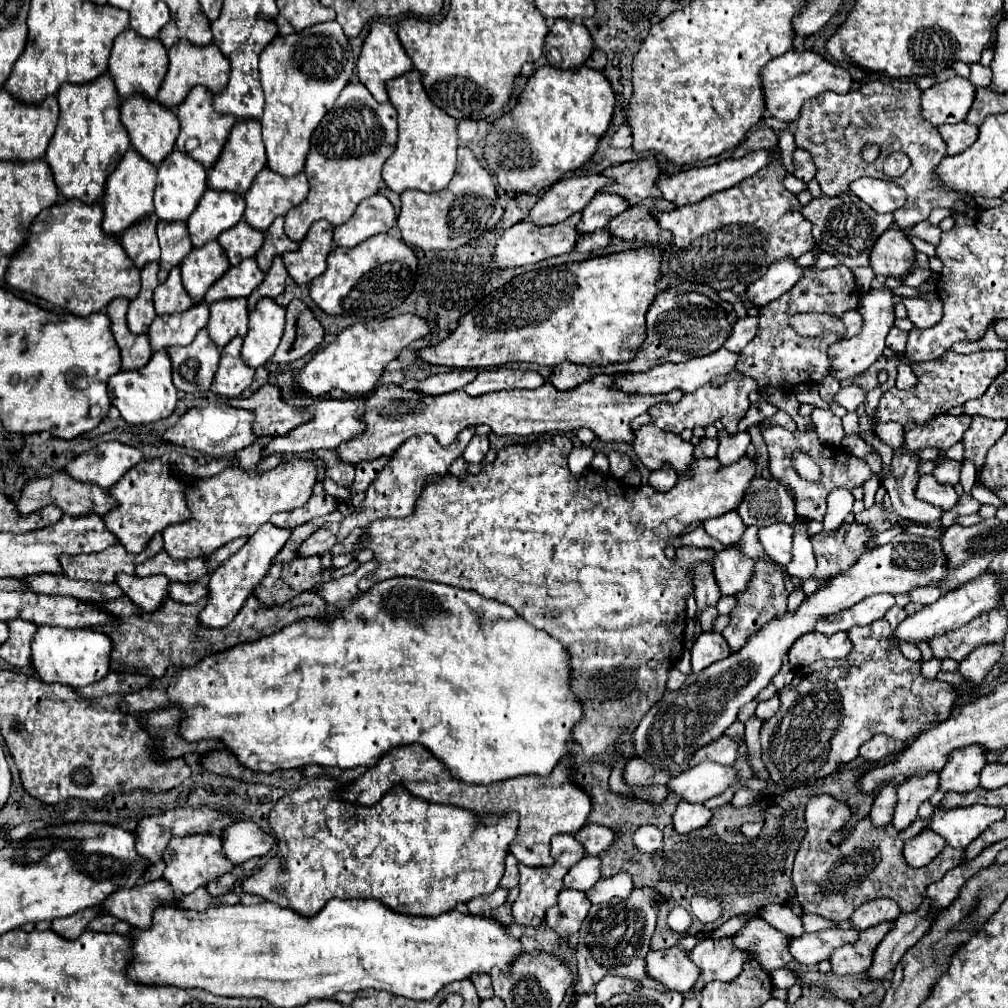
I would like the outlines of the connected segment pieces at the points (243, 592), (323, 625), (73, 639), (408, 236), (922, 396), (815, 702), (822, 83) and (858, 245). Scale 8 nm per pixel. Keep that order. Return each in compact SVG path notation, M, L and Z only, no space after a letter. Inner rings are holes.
M264 523L252 537L248 537L248 541L240 547L238 553L234 553L228 561L224 561L212 573L210 585L208 585L208 591L210 591L208 593L208 603L200 613L200 625L202 627L220 629L220 627L226 627L236 617L236 613L240 611L244 601L250 597L252 587L256 583L260 583L260 579L268 573L268 567L270 567L272 559L284 547L288 537L290 537L290 531L284 531L280 527L272 527L272 523Z
M396 577L386 579L370 587L364 595L354 599L344 609L336 611L332 619L300 619L292 625L284 627L280 633L262 637L254 643L236 645L228 651L214 653L204 657L194 667L184 667L174 673L168 685L168 699L172 705L180 709L184 715L180 719L178 733L186 741L200 741L200 739L218 739L226 745L226 749L236 757L236 761L254 771L254 773L274 773L282 769L300 769L304 765L322 765L322 767L340 767L340 769L354 769L354 767L374 767L388 749L398 745L412 745L420 743L428 747L450 771L456 779L472 783L472 785L490 785L504 779L512 779L518 775L540 775L548 777L556 763L568 755L566 741L572 733L572 727L580 721L582 707L580 701L572 695L568 681L570 681L570 657L564 653L562 645L552 639L546 631L532 627L524 621L512 607L502 605L494 599L480 597L474 591L454 589L450 585L440 585L432 581L412 579L412 577Z
M42 625L32 637L32 665L38 677L46 683L62 683L72 689L96 683L108 673L112 643L100 631L64 629Z
M458 147L458 169L446 189L436 193L404 191L400 195L402 209L398 215L398 229L402 241L408 247L418 249L456 249L468 239L484 235L502 217L504 209L498 205L498 195L492 183L492 175L480 165L468 147Z
M948 351L938 363L914 363L914 373L918 375L918 385L906 391L896 387L882 393L880 405L874 413L878 423L898 421L898 423L926 423L930 417L946 413L946 409L976 399L986 393L990 383L1006 371L1006 353L1004 351L976 351L970 355L958 355Z
M880 619L880 623L872 623L868 627L852 627L852 631L848 631L848 639L852 641L852 651L848 657L820 659L794 671L792 683L780 691L778 713L764 721L760 729L762 761L772 781L790 789L812 785L816 779L836 773L842 763L856 759L860 745L876 733L884 733L896 741L906 741L918 735L920 729L948 719L952 713L952 699L956 699L952 685L922 677L922 661L906 659L894 643L892 633L894 631L888 627L886 619Z
M794 49L786 51L784 55L772 59L760 71L762 77L762 91L764 91L764 105L774 119L780 121L796 121L800 115L800 107L806 99L812 99L820 93L834 91L834 93L848 93L852 85L852 77L846 69L828 63L824 57L816 55L814 51L796 53Z
M846 193L840 197L826 197L822 195L820 199L812 199L804 209L802 215L812 221L812 235L816 243L822 247L822 251L834 255L842 265L848 269L856 269L862 265L870 263L870 251L876 243L876 239L894 225L892 215L878 215L868 207L862 199L856 199L856 195Z

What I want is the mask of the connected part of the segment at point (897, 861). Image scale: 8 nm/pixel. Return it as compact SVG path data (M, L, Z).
M816 795L806 805L806 837L794 859L794 887L796 899L804 907L804 913L814 913L832 921L846 921L866 901L876 897L888 897L898 903L904 913L916 911L924 901L928 885L940 881L950 869L958 867L966 859L966 851L944 847L936 859L922 869L910 867L902 855L902 847L908 839L916 837L928 827L930 819L916 819L904 831L896 831L892 825L876 827L870 817L864 817L850 831L848 839L840 847L832 847L828 837L838 831L850 819L850 807L830 795Z

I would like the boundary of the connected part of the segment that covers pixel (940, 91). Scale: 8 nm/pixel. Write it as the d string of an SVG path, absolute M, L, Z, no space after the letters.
M956 75L922 93L922 115L932 125L960 123L968 115L974 97L976 87L970 83L970 79Z

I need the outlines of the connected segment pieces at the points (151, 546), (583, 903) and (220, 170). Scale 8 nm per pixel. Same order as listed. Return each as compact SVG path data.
M156 533L146 545L144 553L132 555L122 545L112 545L100 553L92 555L60 555L62 575L68 579L96 581L96 583L114 583L114 575L120 571L128 571L130 565L138 565L158 553L162 547L162 535Z
M562 889L556 907L552 907L552 911L546 915L546 923L562 937L576 935L584 917L588 915L588 909L590 901L582 891Z
M242 119L238 121L230 135L228 141L214 163L212 169L208 169L208 185L216 191L234 191L234 193L246 193L248 187L252 185L254 177L258 175L260 169L264 169L266 159L264 159L264 143L262 143L262 133L260 133L260 121L258 119Z

